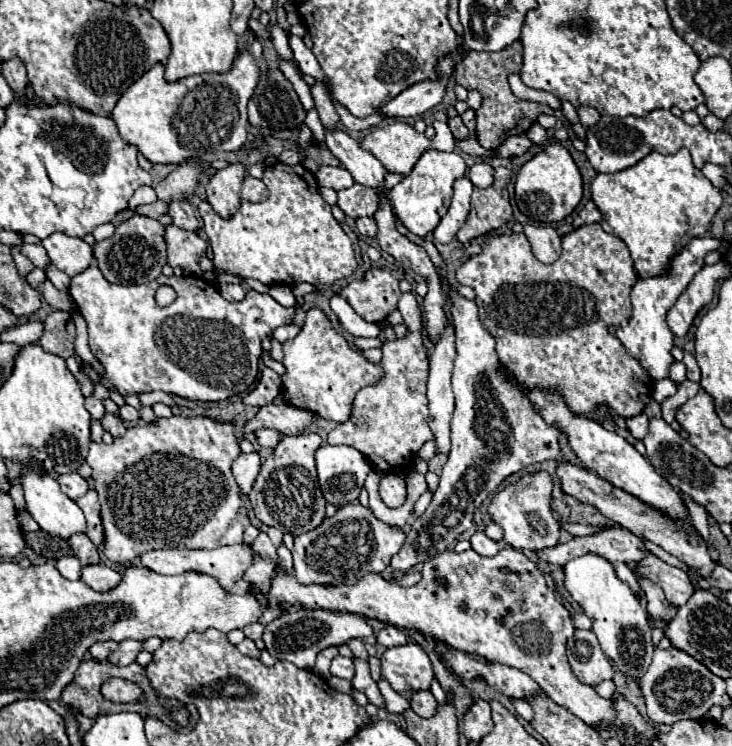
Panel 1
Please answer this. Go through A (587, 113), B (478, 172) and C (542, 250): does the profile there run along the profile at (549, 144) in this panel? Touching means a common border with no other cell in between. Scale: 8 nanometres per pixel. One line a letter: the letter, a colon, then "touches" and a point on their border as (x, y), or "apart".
A: apart
B: apart
C: touches (546, 223)

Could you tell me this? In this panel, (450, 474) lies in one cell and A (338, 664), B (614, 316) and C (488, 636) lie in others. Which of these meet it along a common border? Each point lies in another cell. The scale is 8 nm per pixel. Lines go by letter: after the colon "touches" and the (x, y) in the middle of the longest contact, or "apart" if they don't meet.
A: apart
B: touches (486, 330)
C: touches (438, 554)

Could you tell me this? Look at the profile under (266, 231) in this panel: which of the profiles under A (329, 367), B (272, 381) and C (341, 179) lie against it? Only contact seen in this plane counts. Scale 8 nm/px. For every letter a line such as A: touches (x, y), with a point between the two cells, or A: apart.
A: apart
B: apart
C: touches (316, 180)

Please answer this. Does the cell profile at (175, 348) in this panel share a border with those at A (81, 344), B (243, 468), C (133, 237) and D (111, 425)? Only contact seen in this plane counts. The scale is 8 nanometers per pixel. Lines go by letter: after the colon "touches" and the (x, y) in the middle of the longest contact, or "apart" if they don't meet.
A: touches (89, 345)
B: apart
C: touches (124, 284)
D: apart

